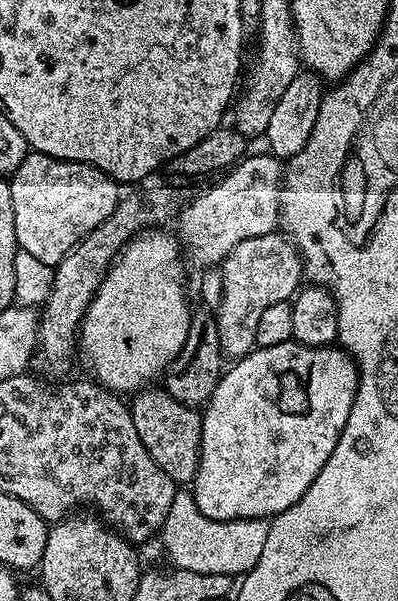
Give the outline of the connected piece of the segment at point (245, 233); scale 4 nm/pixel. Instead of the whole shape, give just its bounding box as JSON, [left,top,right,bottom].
[176,152,283,267]

